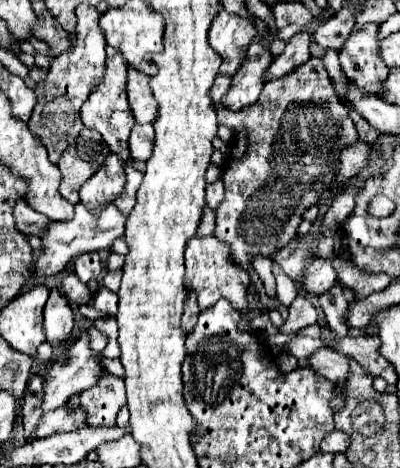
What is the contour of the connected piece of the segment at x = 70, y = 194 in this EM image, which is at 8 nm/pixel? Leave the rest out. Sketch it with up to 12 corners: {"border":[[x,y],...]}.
{"border":[[84,128],[64,150],[60,194],[78,204],[80,186],[110,148]]}

